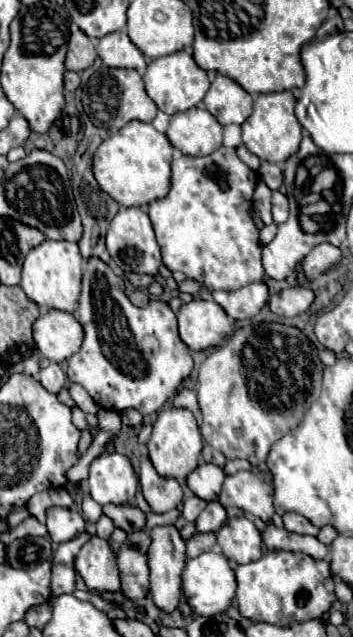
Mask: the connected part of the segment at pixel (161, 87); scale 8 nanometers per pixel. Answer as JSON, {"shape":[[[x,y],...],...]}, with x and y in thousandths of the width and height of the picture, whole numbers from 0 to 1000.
{"shape":[[[504,80],[504,83],[465,86],[465,89],[425,96],[425,102],[408,115],[408,133],[414,133],[419,152],[448,165],[448,171],[476,181],[493,181],[493,177],[527,174],[538,168],[555,168],[578,155],[578,149],[595,137],[595,127],[589,127],[584,111],[572,111],[555,102],[544,86]]]}

